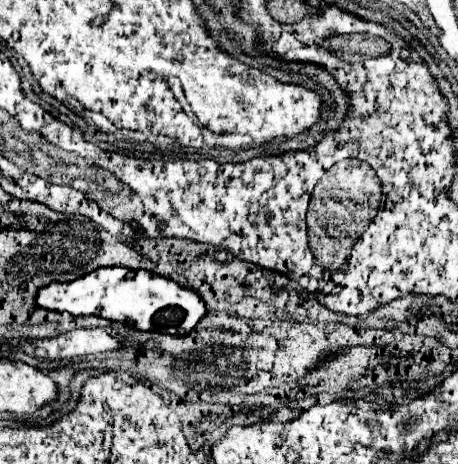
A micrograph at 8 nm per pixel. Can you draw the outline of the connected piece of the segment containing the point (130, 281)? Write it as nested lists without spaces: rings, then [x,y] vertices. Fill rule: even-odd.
[[[100,267],[76,281],[50,283],[36,293],[36,305],[48,311],[78,315],[96,315],[108,321],[120,321],[140,331],[156,331],[168,335],[188,335],[206,315],[204,301],[198,293],[180,287],[176,281],[152,275],[148,271],[132,271],[124,267]]]

